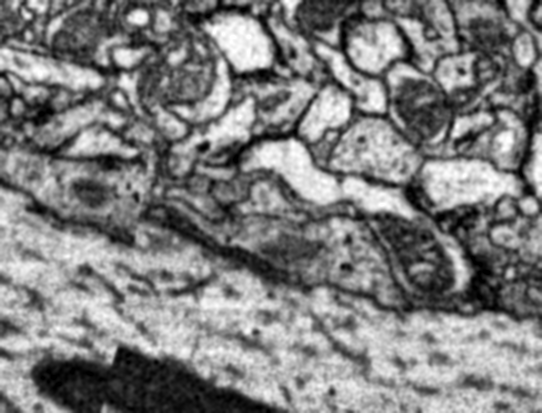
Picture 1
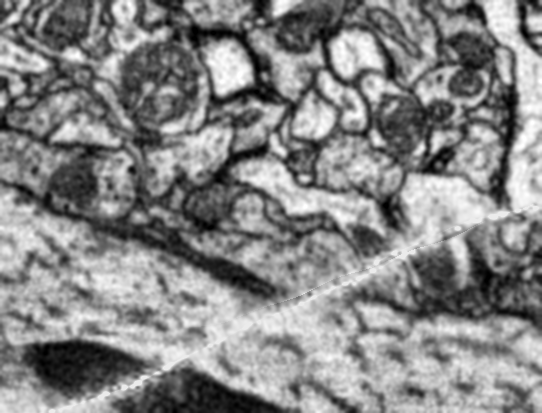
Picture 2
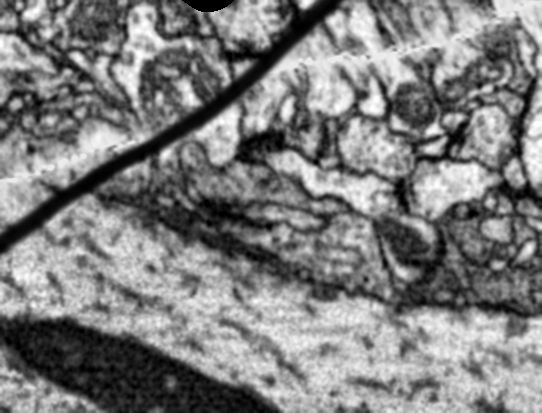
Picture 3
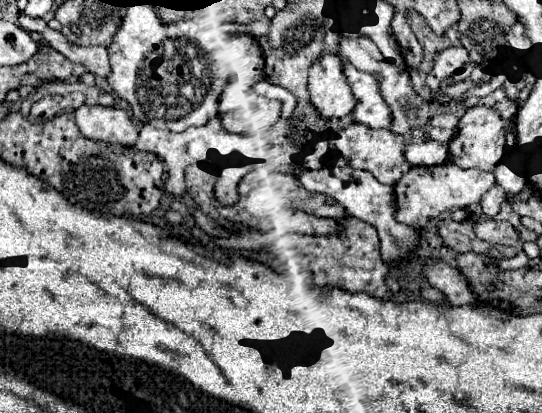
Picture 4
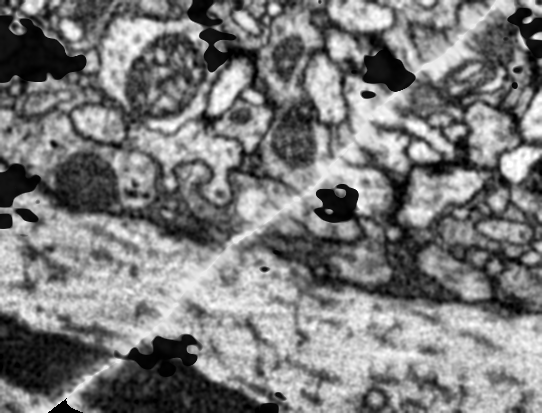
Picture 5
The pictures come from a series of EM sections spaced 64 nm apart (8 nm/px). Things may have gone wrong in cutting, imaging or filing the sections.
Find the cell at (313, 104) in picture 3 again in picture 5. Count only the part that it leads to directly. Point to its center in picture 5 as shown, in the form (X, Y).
(323, 82)

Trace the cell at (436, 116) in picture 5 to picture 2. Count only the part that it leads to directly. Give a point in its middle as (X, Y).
(441, 140)

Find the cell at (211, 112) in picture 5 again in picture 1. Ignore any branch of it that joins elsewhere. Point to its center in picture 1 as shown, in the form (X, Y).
(250, 50)

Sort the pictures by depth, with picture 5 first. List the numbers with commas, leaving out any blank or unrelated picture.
5, 4, 3, 2, 1

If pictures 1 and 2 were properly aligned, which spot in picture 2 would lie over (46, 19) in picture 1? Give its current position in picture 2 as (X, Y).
(32, 12)

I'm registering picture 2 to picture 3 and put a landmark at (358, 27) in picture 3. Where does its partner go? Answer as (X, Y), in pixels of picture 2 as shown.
(357, 43)

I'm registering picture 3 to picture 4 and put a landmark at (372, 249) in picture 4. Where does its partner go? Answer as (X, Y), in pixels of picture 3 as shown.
(374, 244)

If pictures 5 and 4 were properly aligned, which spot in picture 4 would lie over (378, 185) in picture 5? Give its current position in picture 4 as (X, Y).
(371, 185)

